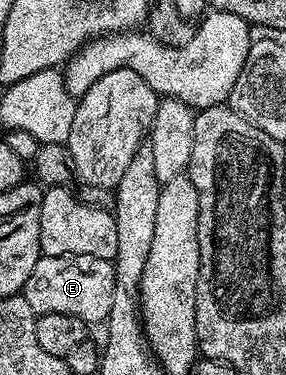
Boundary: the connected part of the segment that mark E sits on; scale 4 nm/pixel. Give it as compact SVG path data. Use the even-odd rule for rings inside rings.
M90 254L69 256L41 255L39 262L30 270L22 295L30 302L30 310L42 314L74 314L74 318L89 326L107 321L110 305L114 302L116 269L113 261L94 258Z

